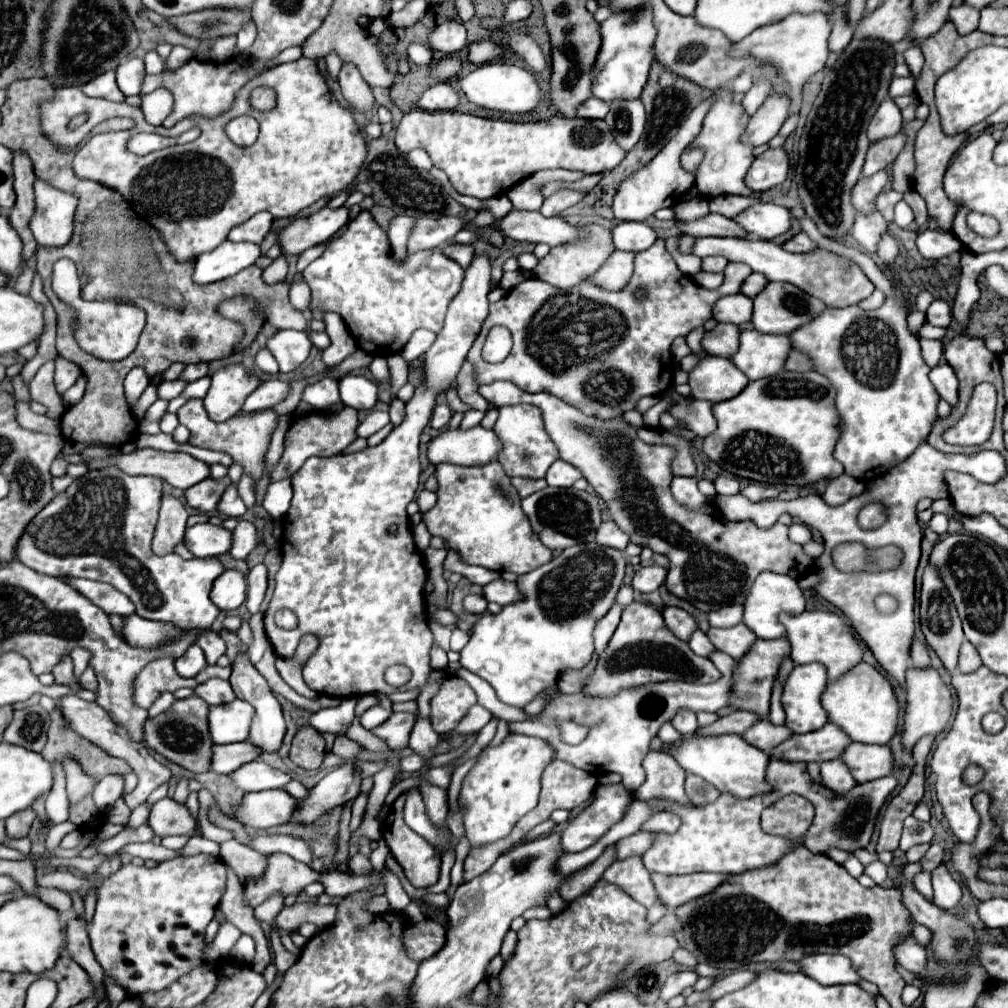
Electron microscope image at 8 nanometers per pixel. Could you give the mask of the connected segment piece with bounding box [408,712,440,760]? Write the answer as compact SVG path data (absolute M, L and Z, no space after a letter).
M418 712L414 714L416 716L416 722L414 722L414 726L412 726L412 732L410 732L410 748L414 750L414 752L418 752L420 756L424 756L426 760L430 760L432 756L434 756L434 748L436 748L436 744L440 742L440 738L438 738L438 734L434 732L434 728L432 728L432 724L430 724L430 718L426 718L426 716L420 716Z

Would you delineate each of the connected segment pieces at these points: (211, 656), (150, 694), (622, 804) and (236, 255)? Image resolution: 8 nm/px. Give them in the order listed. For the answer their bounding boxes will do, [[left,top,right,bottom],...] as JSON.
[[194,630,226,664],[134,658,232,708],[562,782,634,852],[192,240,260,284]]

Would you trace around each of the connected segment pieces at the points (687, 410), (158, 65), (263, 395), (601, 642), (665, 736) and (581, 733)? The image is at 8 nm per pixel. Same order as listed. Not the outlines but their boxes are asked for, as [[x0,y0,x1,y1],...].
[[670,390,716,438],[144,52,162,74],[240,379,289,413],[594,602,622,654],[658,722,680,743],[556,720,590,744]]

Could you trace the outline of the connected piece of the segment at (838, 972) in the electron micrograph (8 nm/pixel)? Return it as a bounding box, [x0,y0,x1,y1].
[800,954,860,986]

